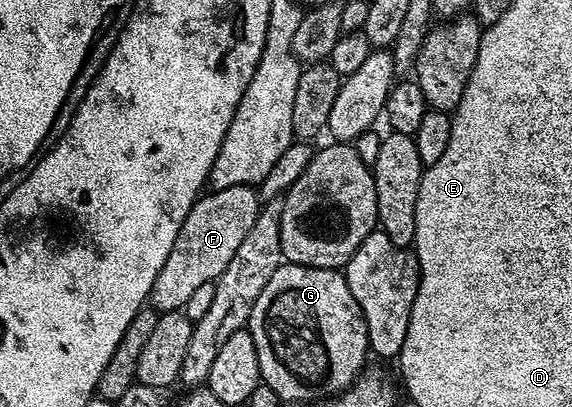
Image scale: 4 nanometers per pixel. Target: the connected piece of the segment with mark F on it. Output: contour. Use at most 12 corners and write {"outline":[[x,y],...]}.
{"outline":[[251,186],[200,195],[159,278],[157,313],[218,281],[261,211]]}

